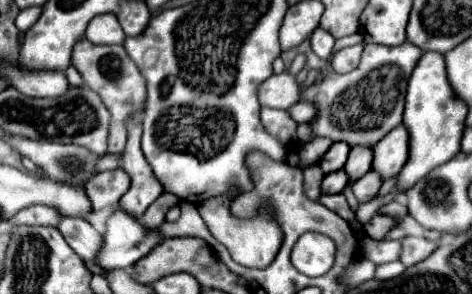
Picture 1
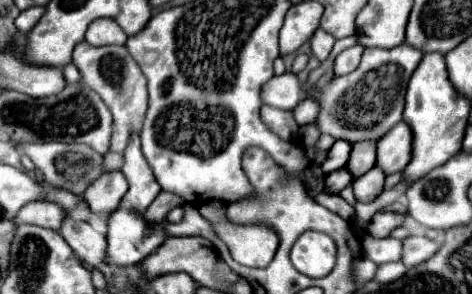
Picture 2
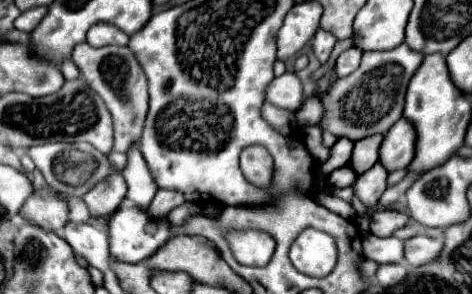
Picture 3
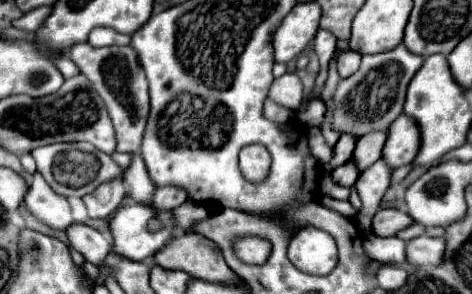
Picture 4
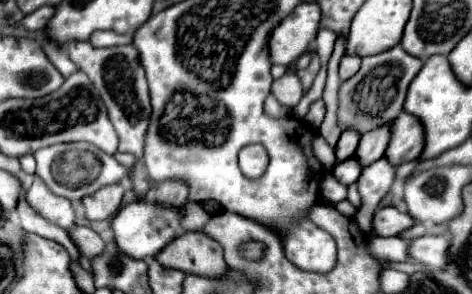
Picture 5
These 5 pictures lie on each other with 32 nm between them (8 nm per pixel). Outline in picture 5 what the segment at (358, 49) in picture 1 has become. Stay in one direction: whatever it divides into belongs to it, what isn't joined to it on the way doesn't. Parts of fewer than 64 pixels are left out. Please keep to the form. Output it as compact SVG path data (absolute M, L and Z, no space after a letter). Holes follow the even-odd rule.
M344 54L342 60L340 60L340 78L346 80L348 76L354 76L360 68L360 56L350 56L350 54Z

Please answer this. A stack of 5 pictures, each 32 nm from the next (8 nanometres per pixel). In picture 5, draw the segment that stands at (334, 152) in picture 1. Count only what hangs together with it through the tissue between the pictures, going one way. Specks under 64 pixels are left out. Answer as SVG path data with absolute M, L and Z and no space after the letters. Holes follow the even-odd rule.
M342 132L338 144L336 144L336 164L348 160L354 156L354 150L356 150L356 144L358 144L360 136L356 136L356 132Z

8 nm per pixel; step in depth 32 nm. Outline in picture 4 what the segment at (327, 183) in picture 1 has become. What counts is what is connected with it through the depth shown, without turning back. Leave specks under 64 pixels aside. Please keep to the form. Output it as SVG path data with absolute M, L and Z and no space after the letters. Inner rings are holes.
M350 160L350 164L344 164L344 166L336 168L336 170L332 170L332 180L334 180L336 184L340 184L340 186L354 186L358 174L360 174L358 168L356 168L354 162Z

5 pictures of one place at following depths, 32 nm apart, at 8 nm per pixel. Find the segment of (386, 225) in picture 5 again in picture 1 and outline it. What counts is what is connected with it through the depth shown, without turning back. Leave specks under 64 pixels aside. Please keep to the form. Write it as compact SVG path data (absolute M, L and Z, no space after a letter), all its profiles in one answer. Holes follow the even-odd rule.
M374 214L374 216L370 218L370 222L364 224L364 232L366 232L372 240L382 240L392 226L394 226L394 220L392 220L390 216Z

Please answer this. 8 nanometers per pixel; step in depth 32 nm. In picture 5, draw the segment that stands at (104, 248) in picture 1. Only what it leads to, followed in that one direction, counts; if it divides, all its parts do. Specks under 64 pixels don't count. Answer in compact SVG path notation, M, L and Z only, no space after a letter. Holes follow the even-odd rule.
M144 200L144 204L130 202L122 206L112 218L112 230L118 250L136 260L154 258L172 238L176 238L182 232L178 208L156 208L156 204L152 204L150 200Z

